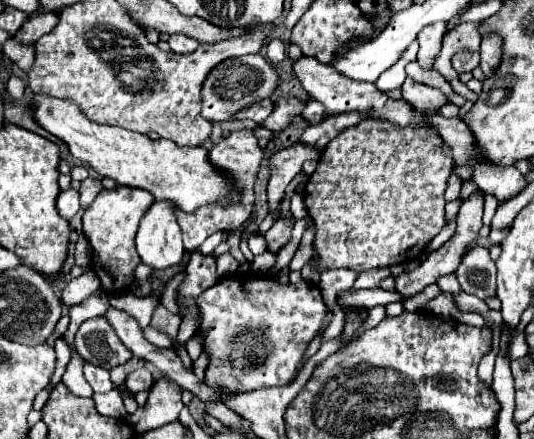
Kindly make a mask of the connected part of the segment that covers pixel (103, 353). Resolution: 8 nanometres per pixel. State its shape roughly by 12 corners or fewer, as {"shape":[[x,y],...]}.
{"shape":[[104,316],[78,328],[76,350],[106,370],[126,364],[132,352]]}

